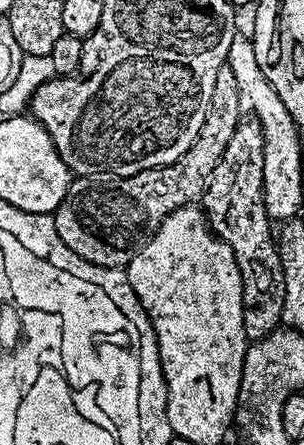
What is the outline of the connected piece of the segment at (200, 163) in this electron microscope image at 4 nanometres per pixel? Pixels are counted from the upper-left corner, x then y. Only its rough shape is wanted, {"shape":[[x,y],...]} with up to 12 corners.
{"shape":[[230,65],[172,164],[75,177],[54,209],[76,256],[125,268],[197,203],[243,121]]}

